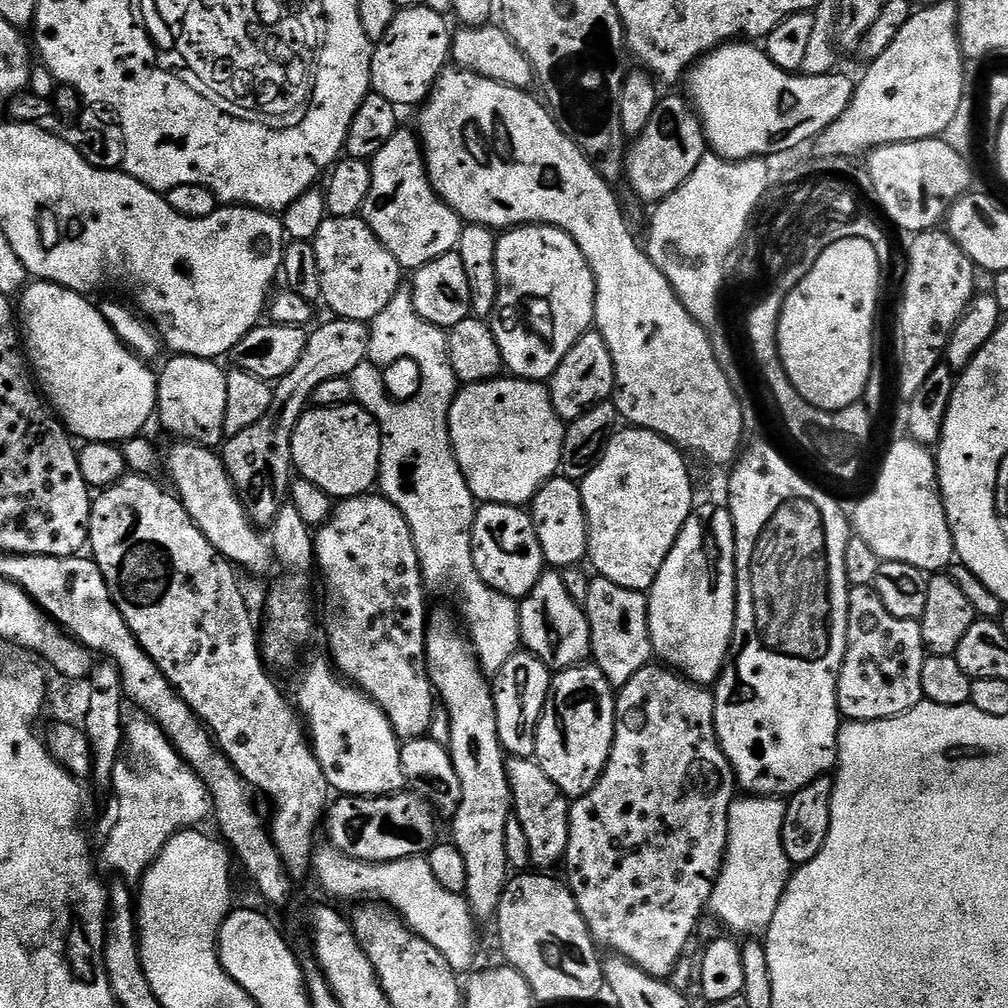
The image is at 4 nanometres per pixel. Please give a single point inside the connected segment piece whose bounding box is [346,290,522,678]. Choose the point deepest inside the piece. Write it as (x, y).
(419, 473)

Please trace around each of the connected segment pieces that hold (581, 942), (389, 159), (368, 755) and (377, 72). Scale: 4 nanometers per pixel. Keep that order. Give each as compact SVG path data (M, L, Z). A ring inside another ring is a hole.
M516 874L505 883L504 892L500 896L500 905L496 907L494 919L496 919L496 932L500 935L500 948L504 951L507 967L518 970L522 974L522 978L526 978L526 982L530 986L533 997L537 1001L545 1000L548 1004L556 1004L559 1000L592 1000L601 991L605 991L604 969L602 967L601 957L596 957L598 953L597 945L594 943L592 935L588 933L586 922L582 918L582 914L578 910L576 900L572 896L572 892L568 889L567 883L555 880L554 877L548 876L552 874L536 874L540 876L524 876L528 874Z
M404 126L397 127L394 138L378 150L378 154L372 157L370 161L372 173L370 174L370 194L366 194L366 202L362 218L370 226L370 230L398 258L401 269L415 270L426 266L434 258L445 256L446 253L455 249L462 221L460 215L450 207L450 205L437 196L432 188L432 183L428 180L428 166L424 163L424 154L422 145L418 139L417 133L412 132Z
M327 659L324 660L314 661L313 664L301 674L300 685L296 688L296 700L294 698L294 704L301 717L306 718L306 731L310 737L312 753L318 760L318 766L322 766L322 774L326 774L326 782L328 783L329 789L340 796L390 796L393 792L401 791L401 789L405 787L405 782L404 771L402 770L402 758L400 757L400 746L402 743L400 737L393 731L383 710L378 707L366 693L345 682L340 673L336 671L335 667L333 667Z
M423 6L399 9L390 30L372 49L372 91L397 106L423 105L450 60L453 33L444 20L445 13Z

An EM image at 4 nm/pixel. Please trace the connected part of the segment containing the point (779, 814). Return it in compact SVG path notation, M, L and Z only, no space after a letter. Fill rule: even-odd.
M744 794L741 797L728 808L724 864L706 908L730 931L752 938L755 932L767 933L774 910L778 910L778 902L792 878L794 865L786 858L782 846L785 801L774 796Z

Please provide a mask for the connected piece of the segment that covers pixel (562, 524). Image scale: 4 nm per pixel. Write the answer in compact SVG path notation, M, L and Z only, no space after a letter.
M555 475L547 480L530 501L530 515L538 542L542 546L545 565L563 570L579 565L588 554L588 519L584 517L584 503L577 481Z

